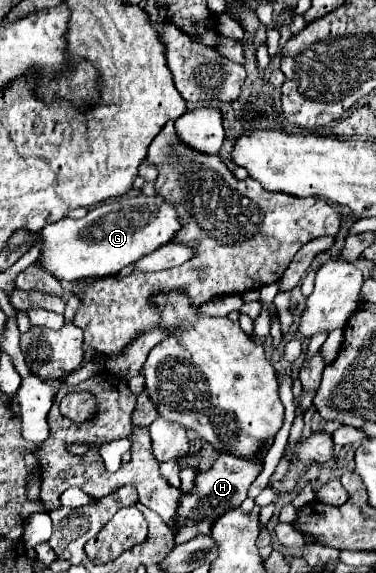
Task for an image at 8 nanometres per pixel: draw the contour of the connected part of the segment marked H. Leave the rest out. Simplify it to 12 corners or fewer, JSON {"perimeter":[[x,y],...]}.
{"perimeter":[[221,453],[181,497],[175,543],[239,507],[263,457]]}

